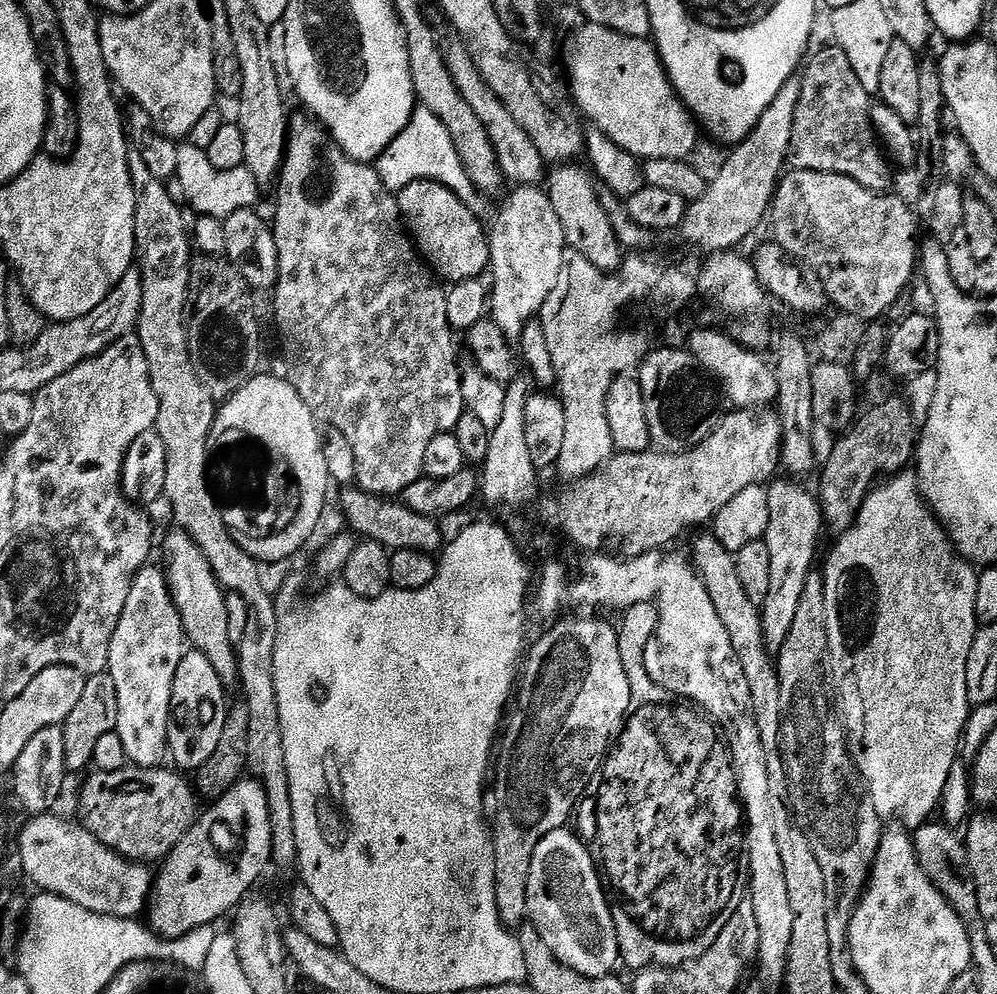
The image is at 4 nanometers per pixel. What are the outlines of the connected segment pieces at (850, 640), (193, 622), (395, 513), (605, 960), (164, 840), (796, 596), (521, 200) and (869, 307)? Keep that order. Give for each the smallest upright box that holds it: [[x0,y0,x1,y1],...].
[[822,470,980,830],[164,530,240,689],[340,490,446,554],[526,827,620,978],[80,766,198,861],[760,478,822,654],[488,186,566,342],[771,170,918,322]]

